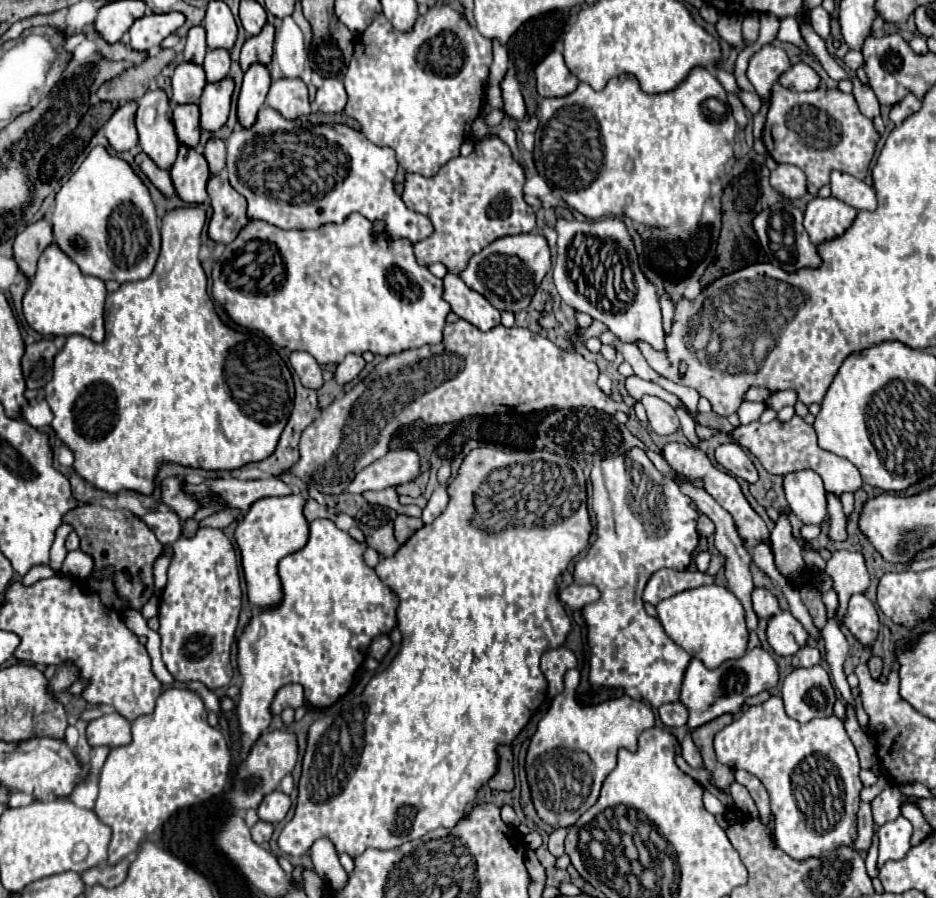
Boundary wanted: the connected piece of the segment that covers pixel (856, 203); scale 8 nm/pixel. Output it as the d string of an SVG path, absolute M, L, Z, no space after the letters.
M843 171L831 173L831 193L835 199L855 207L855 209L865 209L865 211L875 211L877 199L873 187L869 187L865 181L859 181Z

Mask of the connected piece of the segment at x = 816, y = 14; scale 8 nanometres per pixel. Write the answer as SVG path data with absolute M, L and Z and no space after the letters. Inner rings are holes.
M815 7L815 9L811 11L811 25L813 25L815 33L817 33L821 39L827 39L829 33L831 33L829 21L831 21L831 17L829 17L829 13L827 13L823 7Z

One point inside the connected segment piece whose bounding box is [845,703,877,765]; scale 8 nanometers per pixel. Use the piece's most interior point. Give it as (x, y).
(865, 750)

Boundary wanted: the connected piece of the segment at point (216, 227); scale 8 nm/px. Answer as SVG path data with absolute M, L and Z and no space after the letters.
M211 175L207 181L207 193L213 207L209 223L209 237L217 243L231 243L237 233L247 225L247 201L227 185L227 177Z

